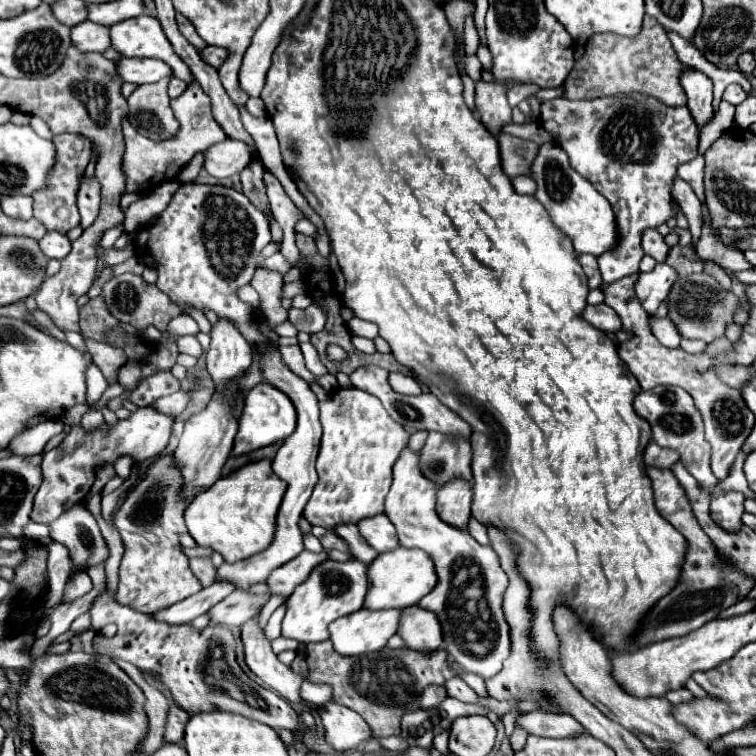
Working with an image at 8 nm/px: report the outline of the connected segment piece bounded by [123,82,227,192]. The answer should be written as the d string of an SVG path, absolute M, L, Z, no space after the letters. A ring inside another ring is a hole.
M199 82L189 84L189 88L175 100L171 100L175 118L179 122L179 132L173 136L173 140L163 140L155 142L145 136L141 136L125 118L123 122L123 132L125 132L125 154L123 154L123 174L127 176L125 192L145 192L155 186L159 186L165 180L177 178L177 172L197 154L203 152L203 148L209 148L215 142L227 140L225 132L219 128L215 122L211 108L209 108L209 98L205 92L199 88Z

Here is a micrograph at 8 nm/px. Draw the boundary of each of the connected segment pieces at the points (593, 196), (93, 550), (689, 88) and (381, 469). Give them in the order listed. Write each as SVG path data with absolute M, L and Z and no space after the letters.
M547 142L539 146L539 152L531 164L531 178L537 182L535 198L547 208L555 226L559 226L573 242L579 254L593 254L607 252L615 244L615 214L611 204L585 180L577 174L571 164L569 156L559 148L555 142Z
M81 504L71 508L71 512L63 512L63 516L49 526L51 538L69 550L69 558L73 562L71 574L85 572L87 568L103 564L109 558L109 548L93 514Z
M685 66L681 76L679 76L679 84L687 92L687 98L689 98L687 108L691 110L691 114L695 116L695 122L701 128L713 116L713 106L711 106L711 102L713 102L713 82L701 70Z
M357 388L337 390L327 400L319 402L319 408L321 408L321 426L323 426L321 450L317 458L319 482L305 506L303 516L313 526L323 526L325 530L331 530L339 524L357 524L363 518L383 512L383 502L391 486L391 464L395 464L401 448L407 446L409 434L403 430L403 426L391 420L391 416L385 412L383 404L379 404L375 396Z

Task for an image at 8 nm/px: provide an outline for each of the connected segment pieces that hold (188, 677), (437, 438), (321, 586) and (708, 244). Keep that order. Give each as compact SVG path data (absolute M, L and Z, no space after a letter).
M105 590L91 608L93 620L103 620L101 626L107 622L115 622L119 626L117 636L107 638L97 634L93 638L93 647L96 654L105 654L111 658L123 658L137 668L147 668L147 672L161 674L167 684L171 684L171 692L175 692L175 702L187 712L207 712L207 710L229 710L243 714L251 720L263 722L275 730L287 728L297 730L301 728L299 714L293 706L277 696L273 690L267 690L255 684L237 664L235 654L235 638L233 634L219 624L209 624L203 632L193 630L189 624L181 626L167 626L155 624L147 614L142 614L119 606L109 590Z
M431 432L419 454L419 468L425 478L433 484L445 484L449 480L461 478L471 482L471 446L465 440L455 440L455 436L443 436Z
M327 560L319 564L309 578L295 588L287 600L287 614L283 618L283 638L293 638L297 642L323 642L329 640L329 624L341 616L353 614L363 608L363 600L369 588L367 566L359 560L333 562Z
M703 202L701 206L704 224L702 226L701 240L699 240L699 244L697 244L697 254L699 254L703 260L711 260L711 262L715 262L717 266L727 268L727 270L735 270L735 272L737 272L737 270L749 270L749 268L753 268L753 266L745 260L743 252L731 250L731 248L723 242L719 230L713 232L707 205Z

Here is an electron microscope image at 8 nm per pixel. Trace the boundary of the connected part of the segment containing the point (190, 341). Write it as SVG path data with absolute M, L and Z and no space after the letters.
M183 336L183 338L179 340L179 352L181 352L181 354L191 354L191 356L195 356L195 358L199 358L199 356L203 354L201 344L197 342L195 336Z

